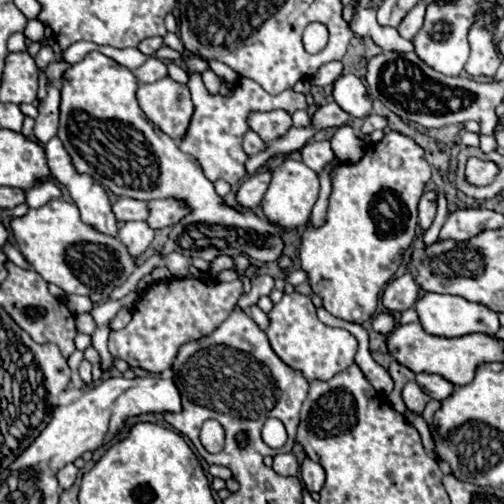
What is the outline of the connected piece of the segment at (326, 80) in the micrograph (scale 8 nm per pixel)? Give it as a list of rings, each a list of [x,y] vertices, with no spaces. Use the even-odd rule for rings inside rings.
[[[330,61],[330,63],[322,65],[322,67],[316,71],[316,75],[312,75],[310,83],[316,85],[316,87],[324,87],[324,85],[334,83],[340,75],[342,75],[342,63],[340,63],[340,61]]]

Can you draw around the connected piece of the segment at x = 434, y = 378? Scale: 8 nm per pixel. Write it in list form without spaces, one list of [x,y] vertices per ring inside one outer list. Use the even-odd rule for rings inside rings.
[[[418,373],[416,375],[416,383],[436,401],[446,399],[452,393],[452,383],[448,383],[444,377],[440,375],[430,375],[430,373]]]

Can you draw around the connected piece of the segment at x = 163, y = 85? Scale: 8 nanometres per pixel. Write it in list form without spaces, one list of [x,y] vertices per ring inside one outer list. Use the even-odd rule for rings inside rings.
[[[162,77],[150,85],[140,85],[136,91],[138,105],[146,117],[156,123],[174,141],[184,139],[192,119],[190,89],[170,77]]]

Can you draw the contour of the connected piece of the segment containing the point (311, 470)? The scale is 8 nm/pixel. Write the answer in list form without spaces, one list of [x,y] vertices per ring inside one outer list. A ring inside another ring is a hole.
[[[308,457],[302,461],[302,465],[300,465],[300,477],[302,477],[302,483],[304,483],[304,487],[312,493],[312,491],[320,491],[322,489],[322,485],[324,485],[324,469],[318,465],[318,463],[314,463],[314,461],[310,461]]]

